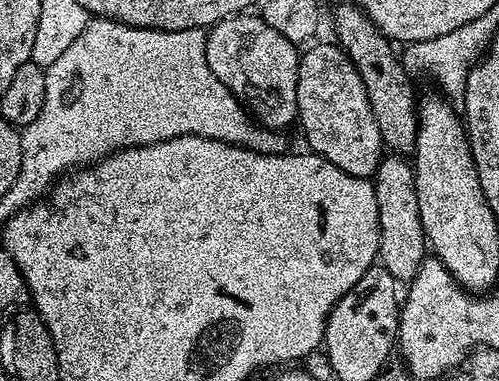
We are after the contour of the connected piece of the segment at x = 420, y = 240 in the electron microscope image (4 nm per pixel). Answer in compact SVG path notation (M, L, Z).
M402 154L383 155L378 169L374 171L372 183L378 207L378 260L381 267L392 274L395 282L409 282L428 256L426 235L420 222L420 206L416 198L414 165Z

